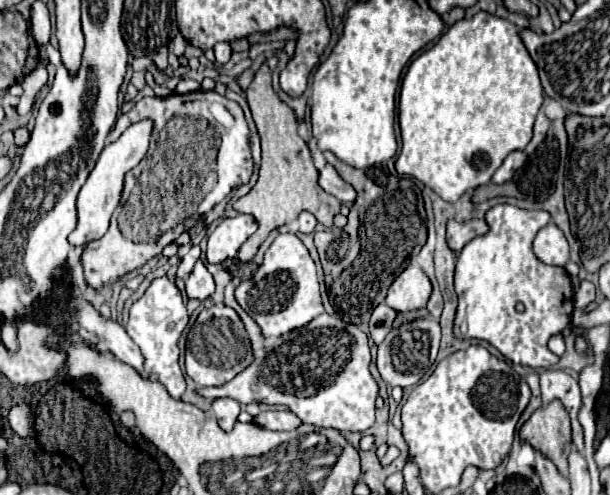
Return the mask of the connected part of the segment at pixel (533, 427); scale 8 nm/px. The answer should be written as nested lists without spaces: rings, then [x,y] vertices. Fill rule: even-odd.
[[[559,400],[541,406],[521,426],[521,438],[529,440],[535,450],[547,454],[559,472],[567,476],[567,456],[571,450],[571,426],[569,414]]]

